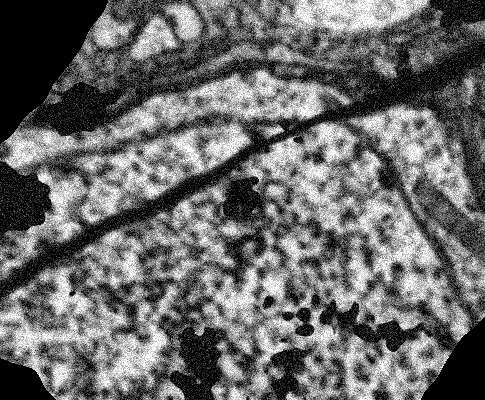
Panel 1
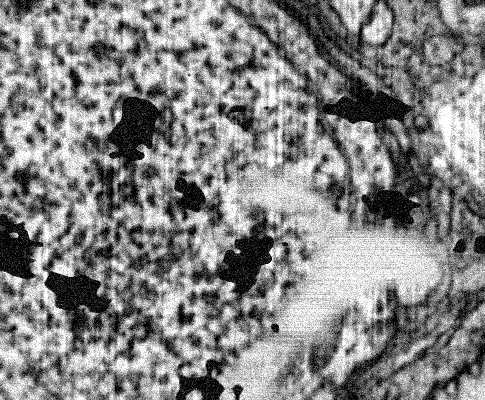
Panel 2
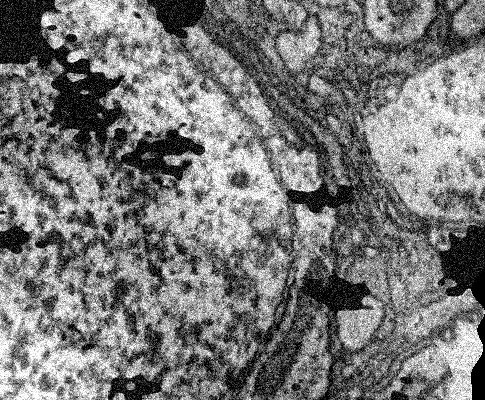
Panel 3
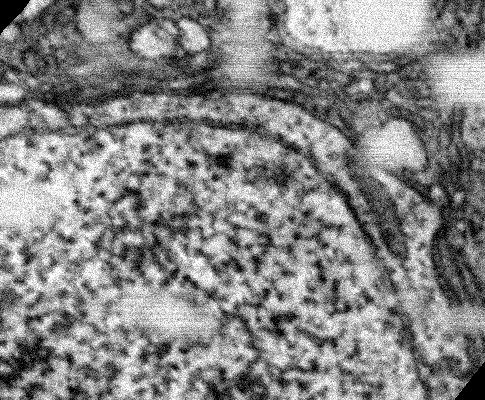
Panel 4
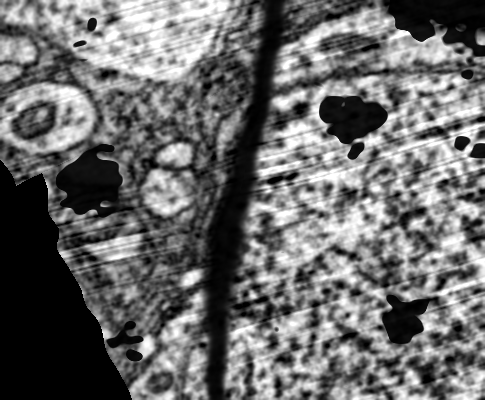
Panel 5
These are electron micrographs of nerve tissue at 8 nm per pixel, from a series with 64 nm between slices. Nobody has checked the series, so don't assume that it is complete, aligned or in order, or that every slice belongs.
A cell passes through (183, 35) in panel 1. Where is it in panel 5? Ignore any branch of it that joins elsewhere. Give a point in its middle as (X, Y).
(178, 154)

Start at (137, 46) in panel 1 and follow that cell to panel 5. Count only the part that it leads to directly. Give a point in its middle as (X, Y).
(168, 190)

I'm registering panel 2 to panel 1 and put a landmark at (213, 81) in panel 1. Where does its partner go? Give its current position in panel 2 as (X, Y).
(341, 70)

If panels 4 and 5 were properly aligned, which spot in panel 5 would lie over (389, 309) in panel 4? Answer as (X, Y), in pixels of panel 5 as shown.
(453, 76)

